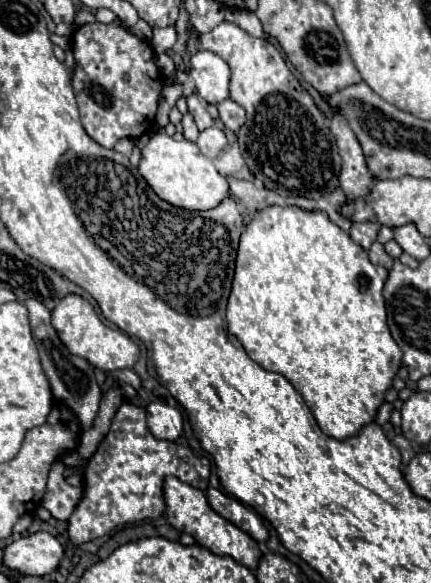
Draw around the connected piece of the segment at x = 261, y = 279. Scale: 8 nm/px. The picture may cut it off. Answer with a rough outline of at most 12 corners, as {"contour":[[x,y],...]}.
{"contour":[[327,212],[245,226],[227,330],[337,440],[403,352]]}

